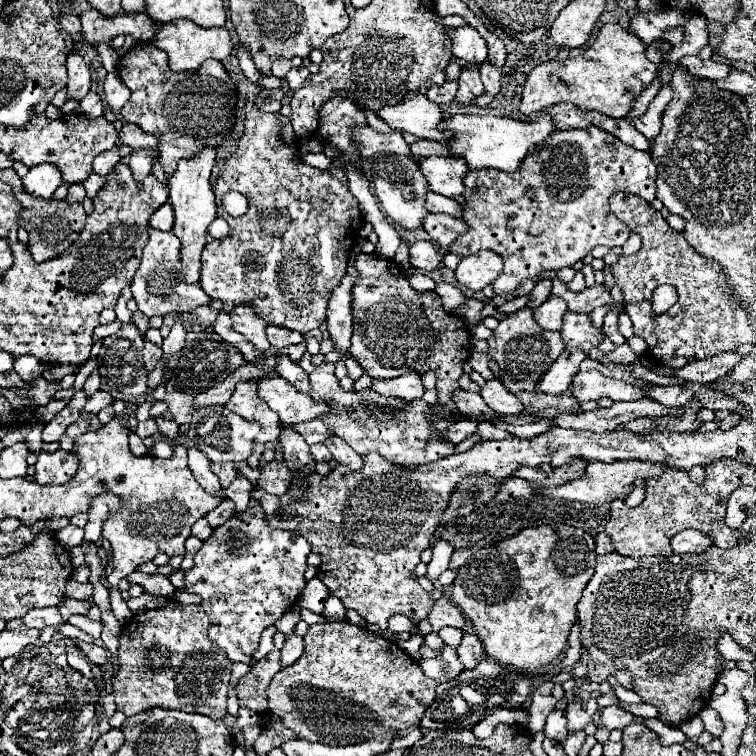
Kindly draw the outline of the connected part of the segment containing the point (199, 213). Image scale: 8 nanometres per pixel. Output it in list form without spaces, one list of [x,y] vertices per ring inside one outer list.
[[[206,146],[206,150],[198,152],[196,156],[188,160],[180,160],[176,172],[168,180],[170,188],[170,204],[174,208],[176,220],[172,232],[182,242],[182,266],[186,272],[186,282],[198,282],[200,280],[200,254],[206,246],[206,230],[210,222],[216,218],[216,198],[210,186],[210,170],[216,160],[216,148]]]

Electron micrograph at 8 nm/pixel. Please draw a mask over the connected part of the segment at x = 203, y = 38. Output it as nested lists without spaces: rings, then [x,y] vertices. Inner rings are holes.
[[[174,20],[170,24],[164,24],[158,34],[152,38],[152,44],[158,50],[164,50],[168,54],[168,66],[174,72],[182,70],[196,70],[204,60],[226,60],[234,48],[228,30],[224,28],[202,28],[190,20]]]

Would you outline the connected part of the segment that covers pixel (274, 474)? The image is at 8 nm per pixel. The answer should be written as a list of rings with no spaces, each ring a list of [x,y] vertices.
[[[268,462],[262,468],[262,476],[260,476],[260,488],[264,488],[270,494],[278,494],[282,496],[286,492],[286,488],[290,488],[290,480],[292,480],[290,468],[286,468],[284,462]]]

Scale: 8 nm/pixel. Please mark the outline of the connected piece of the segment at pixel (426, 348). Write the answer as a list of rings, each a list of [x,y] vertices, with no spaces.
[[[356,254],[354,268],[358,272],[352,292],[352,308],[354,308],[354,334],[350,356],[362,366],[362,370],[374,380],[390,380],[402,376],[402,370],[414,370],[418,374],[434,372],[438,376],[438,404],[454,408],[450,400],[454,388],[458,386],[458,378],[462,376],[462,366],[470,356],[470,332],[462,318],[444,312],[442,300],[436,292],[416,292],[410,288],[408,280],[402,272],[390,272],[390,260],[384,260],[376,254]]]

